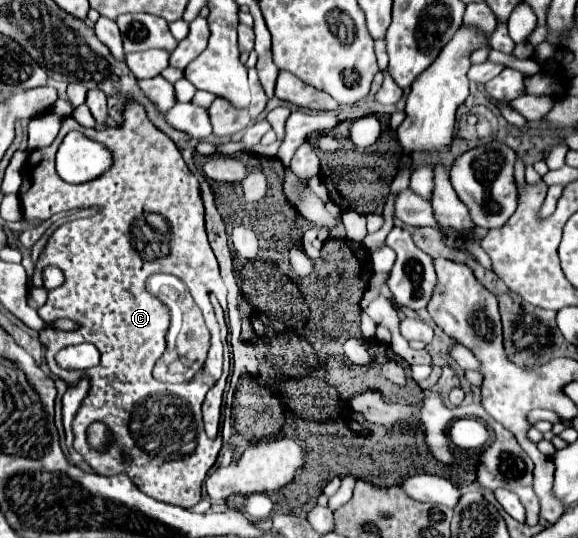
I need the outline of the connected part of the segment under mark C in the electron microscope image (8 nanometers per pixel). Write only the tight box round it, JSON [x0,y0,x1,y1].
[18,102,222,508]

